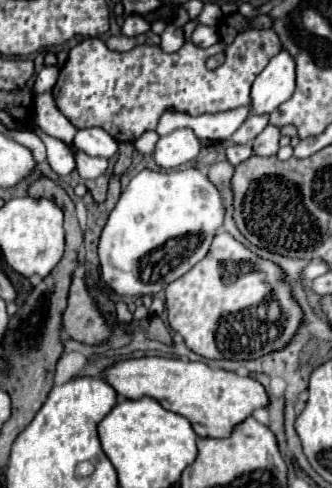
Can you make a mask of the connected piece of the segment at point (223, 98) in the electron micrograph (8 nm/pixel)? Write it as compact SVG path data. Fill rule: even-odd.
M273 30L241 32L231 46L217 42L211 48L199 48L185 42L173 54L147 44L121 54L109 50L99 38L87 38L71 48L53 88L53 98L77 128L97 126L117 142L133 142L143 132L155 130L161 110L167 108L199 116L247 106L253 80L279 52L281 42ZM221 50L225 50L225 62L217 70L207 70L205 60Z

